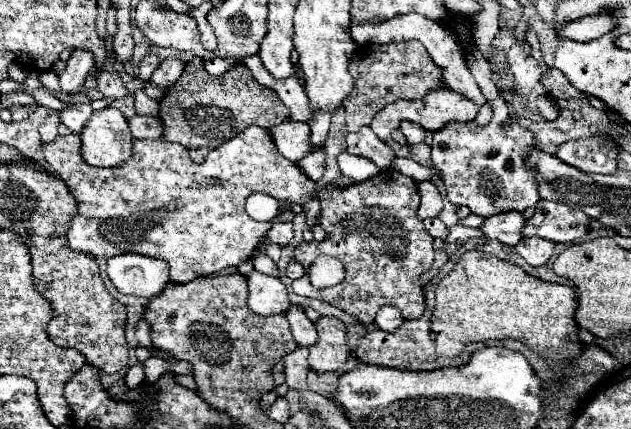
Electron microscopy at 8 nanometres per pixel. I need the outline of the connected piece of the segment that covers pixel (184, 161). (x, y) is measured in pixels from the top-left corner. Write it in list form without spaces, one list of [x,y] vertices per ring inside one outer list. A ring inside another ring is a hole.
[[[249,126],[233,140],[211,150],[203,164],[195,164],[181,144],[167,142],[165,138],[133,140],[133,156],[117,168],[93,168],[85,164],[77,134],[57,136],[55,142],[43,144],[43,154],[51,170],[67,184],[77,202],[77,212],[67,230],[67,242],[73,252],[83,252],[93,258],[111,258],[127,252],[161,258],[169,264],[171,282],[175,284],[187,284],[199,276],[211,276],[221,270],[235,268],[251,258],[271,228],[271,222],[255,222],[247,216],[245,198],[253,192],[265,192],[281,202],[307,204],[307,226],[311,230],[319,218],[319,202],[313,196],[315,184],[297,164],[277,152],[269,132],[259,126]]]

